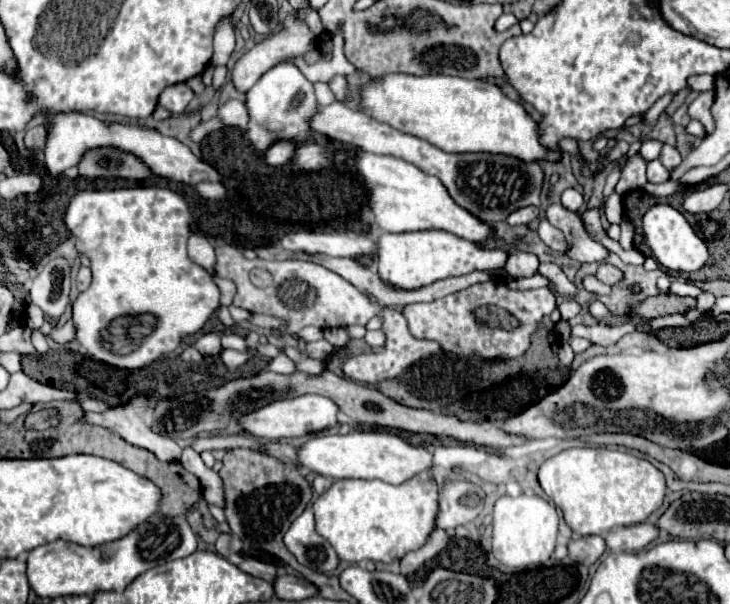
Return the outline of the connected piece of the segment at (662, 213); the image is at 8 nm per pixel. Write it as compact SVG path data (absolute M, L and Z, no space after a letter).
M657 204L651 207L643 217L645 239L653 251L653 257L667 269L673 271L697 271L711 259L707 243L697 235L694 227L684 218L683 214L669 205Z

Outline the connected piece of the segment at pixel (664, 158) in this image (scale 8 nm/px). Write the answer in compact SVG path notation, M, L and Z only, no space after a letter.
M663 145L663 151L661 151L661 155L659 155L659 161L665 165L665 169L669 169L669 171L673 171L673 169L677 169L679 167L679 163L681 163L681 155L679 155L679 151L673 147L673 145Z

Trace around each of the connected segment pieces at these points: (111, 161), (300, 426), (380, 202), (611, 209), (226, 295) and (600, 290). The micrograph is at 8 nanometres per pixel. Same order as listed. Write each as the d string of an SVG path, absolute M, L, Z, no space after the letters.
M113 147L89 149L79 161L79 175L87 179L95 177L123 177L123 179L147 179L151 169L133 153L125 153Z
M301 395L293 399L279 399L271 401L251 413L245 413L239 417L239 425L243 427L245 433L255 435L265 441L279 441L279 439L293 439L293 437L303 437L307 433L317 433L329 427L337 425L337 405L323 397L323 395Z
M359 153L355 167L369 189L361 211L361 219L371 227L371 231L377 232L377 239L384 233L443 229L471 243L485 243L487 239L493 239L497 233L497 229L491 223L481 221L467 209L457 205L451 199L447 187L439 179L423 173L409 161L391 155Z
M615 193L615 203L607 203L607 207L605 207L605 217L607 217L609 223L619 223L619 221L621 221L621 213L623 213L621 195Z
M217 279L217 285L221 289L221 305L229 307L231 301L233 301L233 295L235 295L233 281L229 281L229 279Z
M587 277L587 279L585 279L585 287L587 287L589 291L593 291L595 295L609 295L609 293L611 293L611 287L605 285L605 283L601 283L601 281L595 279L595 277Z

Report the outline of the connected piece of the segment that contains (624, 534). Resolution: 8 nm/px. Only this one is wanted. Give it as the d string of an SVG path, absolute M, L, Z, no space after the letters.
M639 523L631 527L619 527L611 529L605 535L605 543L611 551L639 551L645 549L655 537L659 535L659 529L651 523Z

